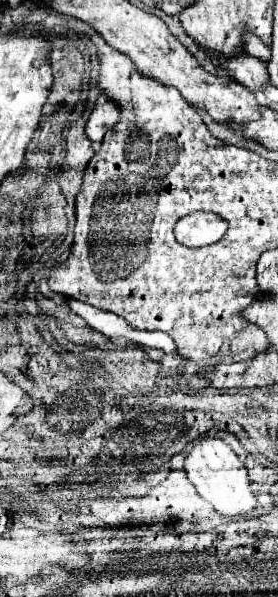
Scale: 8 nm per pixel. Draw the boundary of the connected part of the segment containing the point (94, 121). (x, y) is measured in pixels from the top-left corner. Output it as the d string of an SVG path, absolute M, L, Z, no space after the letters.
M99 95L95 109L87 119L85 133L93 143L101 143L105 133L111 131L117 121L119 121L119 105L107 95Z

